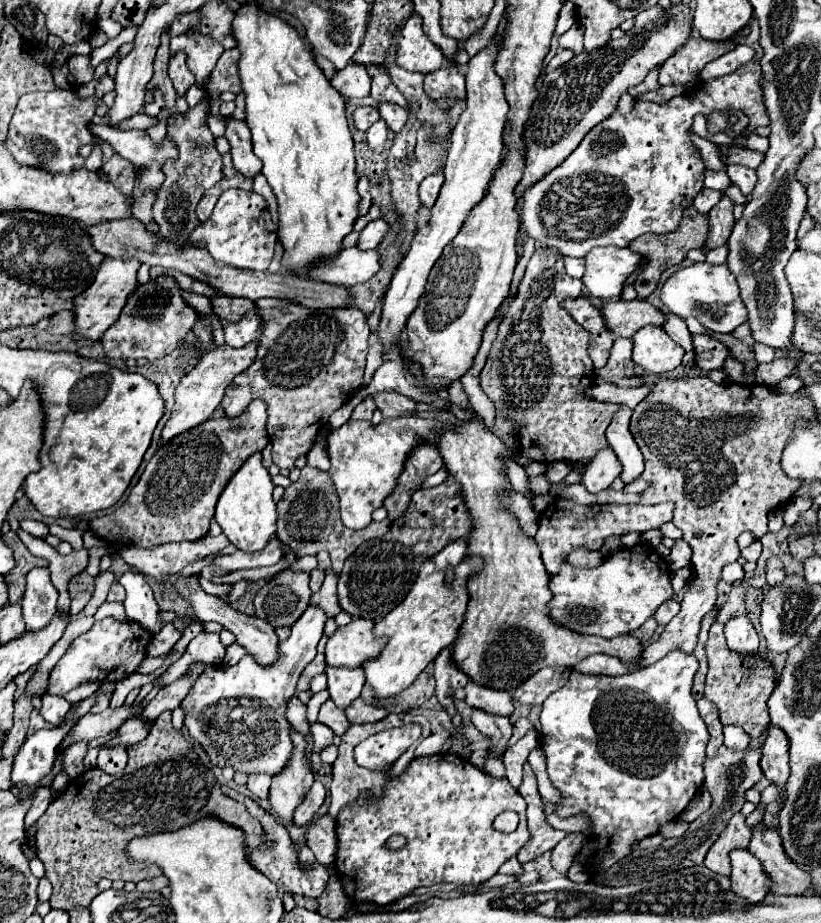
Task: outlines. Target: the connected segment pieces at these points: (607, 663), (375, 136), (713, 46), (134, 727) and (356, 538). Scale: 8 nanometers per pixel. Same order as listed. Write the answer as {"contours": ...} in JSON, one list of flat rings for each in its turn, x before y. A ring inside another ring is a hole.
{"contours":[[[595,654,589,656,585,660,581,660,577,664,577,668,573,668,577,672,583,674,605,674,605,676,621,676,627,674,629,668,615,656,607,656,607,654]],[[377,120,369,130,367,130,367,138,369,138,369,148,373,152,383,152,385,150,385,144,387,144,387,134,389,134,389,128,385,124,385,120]],[[691,38,679,52,675,52,659,68,661,86,695,80,699,72,705,68,705,64,717,60,725,52,733,50,735,46,737,46,735,42,711,42,703,38]],[[141,716,131,718,119,728,119,734,109,744,111,746,115,746,115,744,129,746,129,744,135,744,135,742,141,742,143,738,149,736,149,730,151,730,151,722,147,722,145,718,141,718]],[[305,466,301,468,301,476,297,482,293,482,291,486,285,488,283,498,277,502,277,538,281,542,285,542,291,550,295,550,299,556,303,554,317,554,321,550,327,550,333,562,333,568,337,572,341,572,345,558,355,552,365,540,371,538,379,538,387,532,389,528,389,520,385,518,383,522,371,522,365,530,353,532,349,528,345,528,339,520,339,496,335,492,335,486,329,478,327,472],[307,496,309,496,309,504,307,504],[309,506,309,512,307,512]]]}

